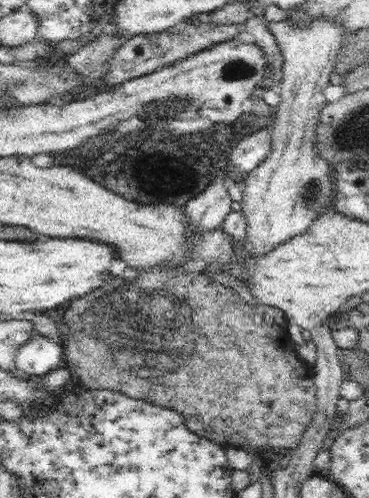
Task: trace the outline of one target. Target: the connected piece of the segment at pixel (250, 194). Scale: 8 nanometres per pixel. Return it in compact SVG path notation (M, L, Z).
M269 17L267 20L268 22L265 24L265 26L267 26L267 30L269 30L269 32L274 34L274 38L276 39L279 48L281 48L281 53L283 53L283 78L281 78L280 83L276 87L276 91L279 93L281 100L276 108L275 122L271 121L272 148L270 153L267 154L267 158L265 158L263 162L259 162L259 164L257 164L253 170L246 172L243 182L243 199L241 204L244 216L246 217L246 223L248 224L248 227L246 228L248 235L245 241L248 243L248 245L250 245L250 248L253 249L253 251L269 250L271 246L275 246L275 244L283 242L283 240L289 238L291 234L297 234L297 232L305 231L305 228L309 226L309 222L313 220L313 216L317 214L317 210L321 210L321 206L328 204L328 206L332 207L331 202L332 197L334 196L333 182L330 180L330 168L332 166L332 162L323 157L321 154L320 147L316 141L317 126L320 125L321 118L323 118L323 110L325 110L325 108L327 108L326 106L329 104L329 102L327 102L327 98L325 98L325 88L331 84L330 76L332 72L336 72L334 67L339 62L342 53L345 52L342 47L343 44L341 43L341 39L339 38L341 30L335 28L333 23L315 21L312 25L305 25L302 29L293 29L293 27L287 27L287 25L283 23L283 20L274 22L270 20Z

